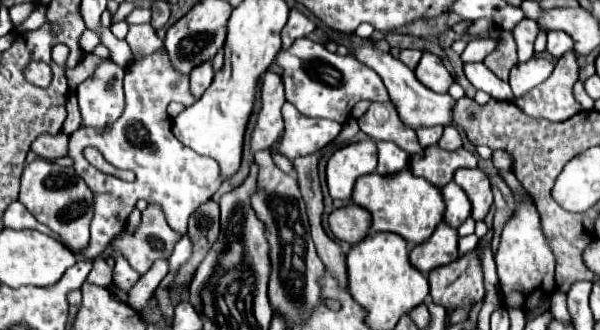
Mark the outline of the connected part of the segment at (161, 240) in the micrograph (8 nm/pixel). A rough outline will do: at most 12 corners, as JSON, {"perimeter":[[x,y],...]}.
{"perimeter":[[147,206],[135,232],[123,230],[103,252],[121,252],[145,274],[169,258],[181,234],[171,230],[159,206]]}

